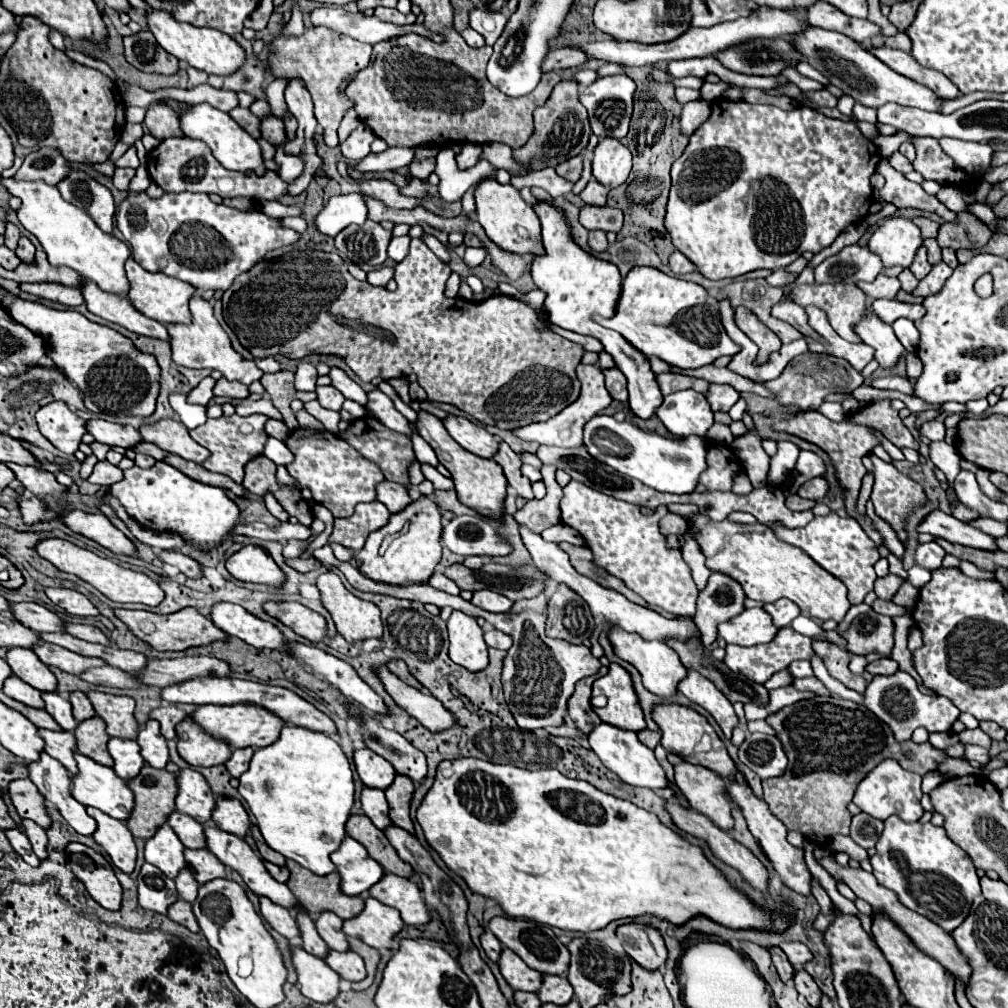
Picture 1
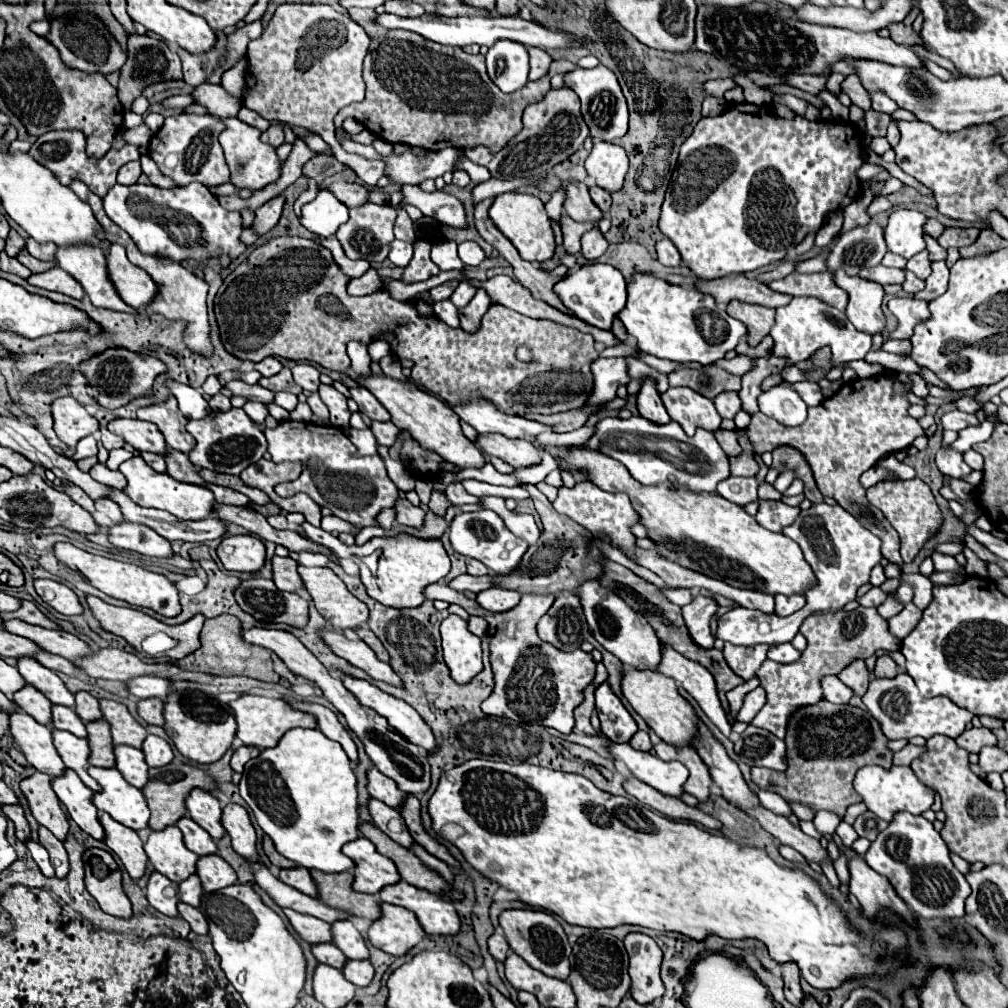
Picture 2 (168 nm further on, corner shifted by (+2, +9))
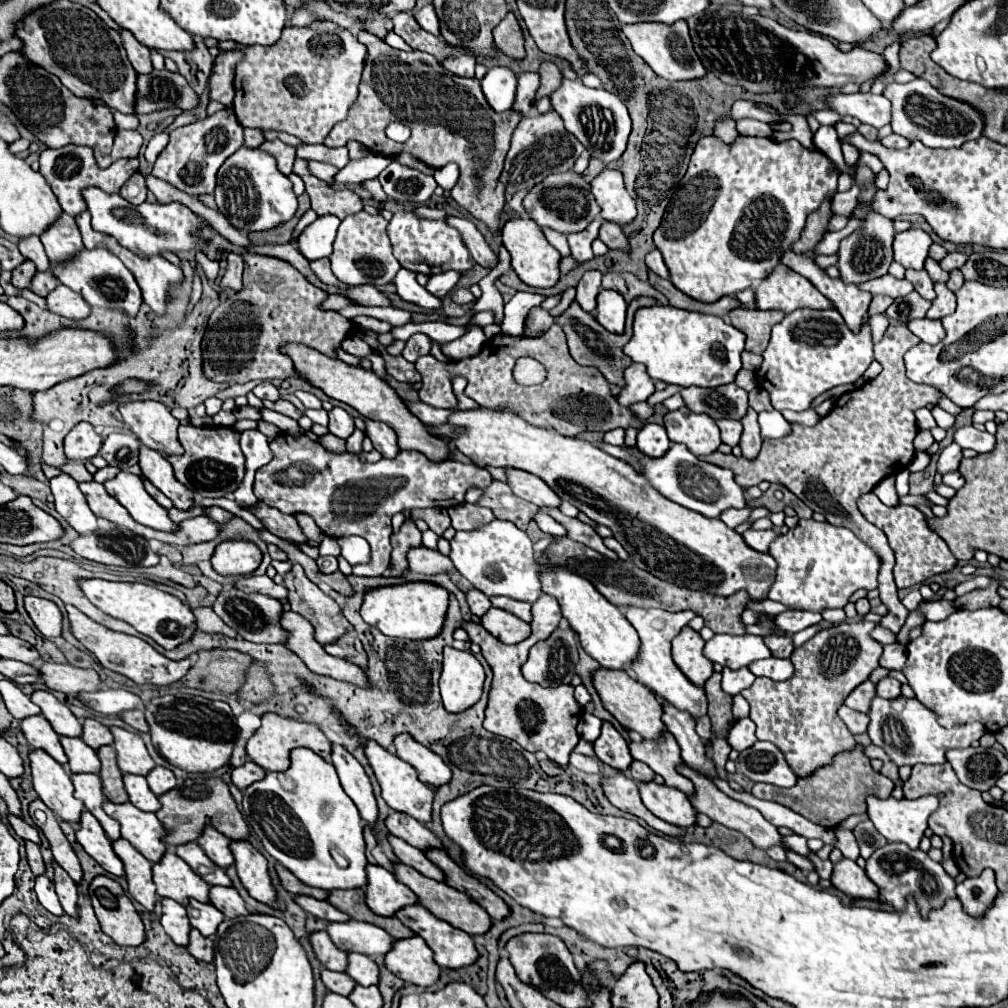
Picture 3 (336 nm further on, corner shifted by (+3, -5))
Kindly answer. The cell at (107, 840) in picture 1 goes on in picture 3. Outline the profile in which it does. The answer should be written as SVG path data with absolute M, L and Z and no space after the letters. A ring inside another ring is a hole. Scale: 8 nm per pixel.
M124 838L114 840L112 848L124 864L124 872L126 872L126 880L128 880L128 894L138 904L142 904L146 910L152 910L154 902L158 900L156 898L156 886L152 880L152 862L148 862Z

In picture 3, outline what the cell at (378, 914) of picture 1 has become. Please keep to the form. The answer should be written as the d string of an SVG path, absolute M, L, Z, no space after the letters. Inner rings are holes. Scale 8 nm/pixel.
M418 934L394 940L384 964L392 974L416 986L432 986L440 976L440 966L434 962L430 946Z

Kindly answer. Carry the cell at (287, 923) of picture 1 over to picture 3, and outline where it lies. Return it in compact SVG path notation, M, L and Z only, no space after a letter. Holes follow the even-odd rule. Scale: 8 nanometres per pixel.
M318 930L310 934L310 944L314 948L316 958L320 960L322 966L326 966L328 970L336 970L336 972L344 972L346 968L346 952L342 952L326 932Z

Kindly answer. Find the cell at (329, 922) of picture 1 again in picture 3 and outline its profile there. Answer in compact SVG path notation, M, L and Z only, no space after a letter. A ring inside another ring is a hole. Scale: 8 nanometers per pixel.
M350 952L350 954L348 954L346 974L348 974L350 978L354 978L354 980L356 980L358 984L362 984L362 986L378 984L378 966L376 966L376 962L370 960L366 954Z

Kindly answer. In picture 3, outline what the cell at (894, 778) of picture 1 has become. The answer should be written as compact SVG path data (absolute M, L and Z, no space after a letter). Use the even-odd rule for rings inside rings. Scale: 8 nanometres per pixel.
M870 794L866 796L866 804L868 818L888 842L904 842L910 848L918 848L928 828L928 816L938 808L938 796L930 794L916 800L890 796L882 800Z

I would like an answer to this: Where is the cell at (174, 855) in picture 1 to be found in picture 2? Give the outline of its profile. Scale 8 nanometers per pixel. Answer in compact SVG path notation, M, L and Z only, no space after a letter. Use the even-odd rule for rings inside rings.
M169 826L159 832L151 832L145 844L145 852L155 866L155 870L167 876L171 882L183 882L187 876L195 874L195 864L199 856L189 852L183 844L183 834L177 826Z

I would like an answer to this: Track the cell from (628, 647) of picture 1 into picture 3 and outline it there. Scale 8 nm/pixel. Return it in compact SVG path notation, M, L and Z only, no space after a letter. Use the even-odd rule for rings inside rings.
M546 568L540 572L540 582L542 590L558 600L564 618L578 632L580 644L588 656L598 660L602 668L610 670L624 670L634 664L640 656L640 638L636 628L628 622L620 608L608 602L608 598L604 598L586 578L568 570Z

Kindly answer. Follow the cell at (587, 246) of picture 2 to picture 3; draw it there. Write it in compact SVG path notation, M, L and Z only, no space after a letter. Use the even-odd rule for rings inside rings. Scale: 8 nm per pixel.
M588 270L588 272L584 272L582 280L580 280L578 286L576 286L576 300L578 300L578 304L580 304L586 312L592 312L592 314L594 314L596 294L598 294L598 290L600 290L600 278L602 278L602 272L598 272L598 270Z

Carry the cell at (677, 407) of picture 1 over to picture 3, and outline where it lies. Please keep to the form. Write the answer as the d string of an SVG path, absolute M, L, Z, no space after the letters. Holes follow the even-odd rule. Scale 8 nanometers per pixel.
M678 408L664 416L664 428L672 442L684 444L696 456L710 454L720 446L720 430L716 420L708 414Z

